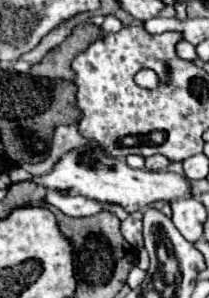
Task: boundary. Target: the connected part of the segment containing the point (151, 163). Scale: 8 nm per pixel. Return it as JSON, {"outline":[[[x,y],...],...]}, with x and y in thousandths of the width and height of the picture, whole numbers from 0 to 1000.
{"outline":[[[727,520],[699,534],[699,567],[727,567],[727,574],[775,574],[804,554],[813,554],[813,534],[785,520]]]}

